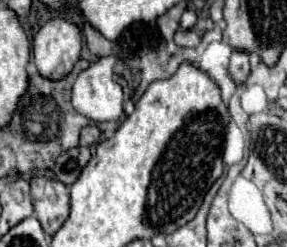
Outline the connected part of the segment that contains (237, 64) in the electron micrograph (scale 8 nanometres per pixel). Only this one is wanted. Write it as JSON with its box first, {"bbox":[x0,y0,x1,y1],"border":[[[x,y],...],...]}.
{"bbox":[228,51,250,85],"border":[[[232,51],[230,65],[228,65],[228,75],[232,77],[232,81],[234,81],[236,85],[242,85],[242,83],[246,83],[248,73],[250,73],[248,55],[246,55],[246,53],[240,53],[240,51]]]}

